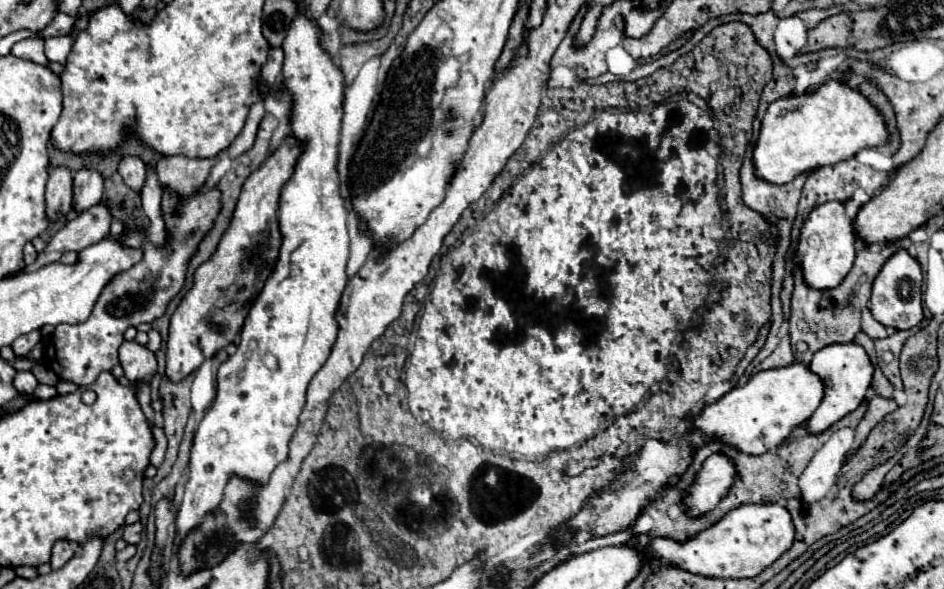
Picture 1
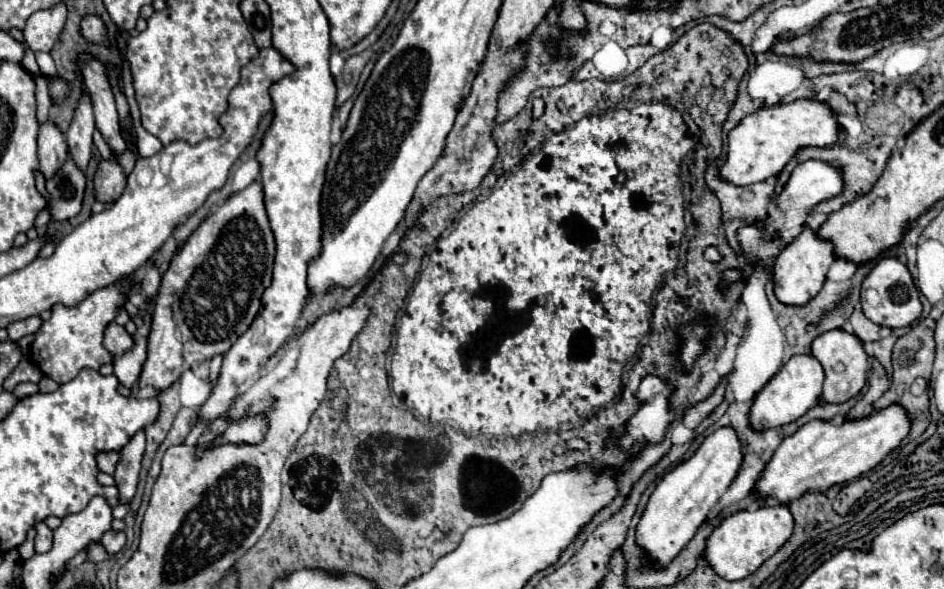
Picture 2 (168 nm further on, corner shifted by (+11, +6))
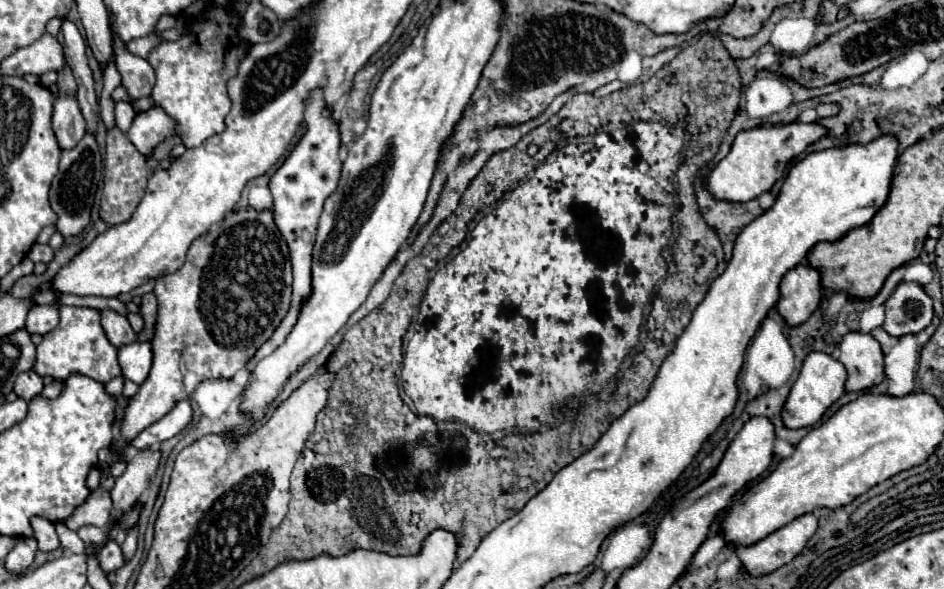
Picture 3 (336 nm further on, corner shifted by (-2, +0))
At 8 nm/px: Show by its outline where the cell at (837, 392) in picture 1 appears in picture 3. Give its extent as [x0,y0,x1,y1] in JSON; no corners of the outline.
[838,333,884,391]

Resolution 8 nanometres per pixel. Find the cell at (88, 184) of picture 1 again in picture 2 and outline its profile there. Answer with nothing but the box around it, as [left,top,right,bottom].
[65,93,95,169]

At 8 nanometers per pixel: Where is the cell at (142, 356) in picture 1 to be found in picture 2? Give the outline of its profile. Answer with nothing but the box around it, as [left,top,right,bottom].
[103,323,133,355]

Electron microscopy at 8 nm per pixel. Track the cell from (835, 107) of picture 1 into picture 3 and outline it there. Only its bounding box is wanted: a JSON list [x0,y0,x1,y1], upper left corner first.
[706,121,824,203]

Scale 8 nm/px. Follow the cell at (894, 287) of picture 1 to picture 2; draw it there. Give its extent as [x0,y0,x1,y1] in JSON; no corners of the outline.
[861,257,921,327]

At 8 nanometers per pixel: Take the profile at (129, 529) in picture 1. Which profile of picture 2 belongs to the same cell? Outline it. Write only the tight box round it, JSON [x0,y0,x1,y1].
[99,531,125,555]

